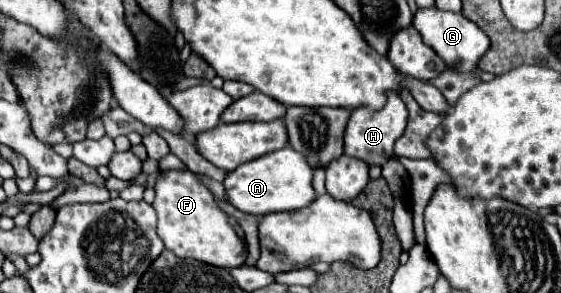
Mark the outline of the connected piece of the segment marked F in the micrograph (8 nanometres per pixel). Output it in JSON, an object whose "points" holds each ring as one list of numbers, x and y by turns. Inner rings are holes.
{"points":[[168,170,158,176,154,208,158,212,158,236,180,258,194,258,212,266,236,268,246,260,244,234,236,222,214,202,212,192,188,170]]}

